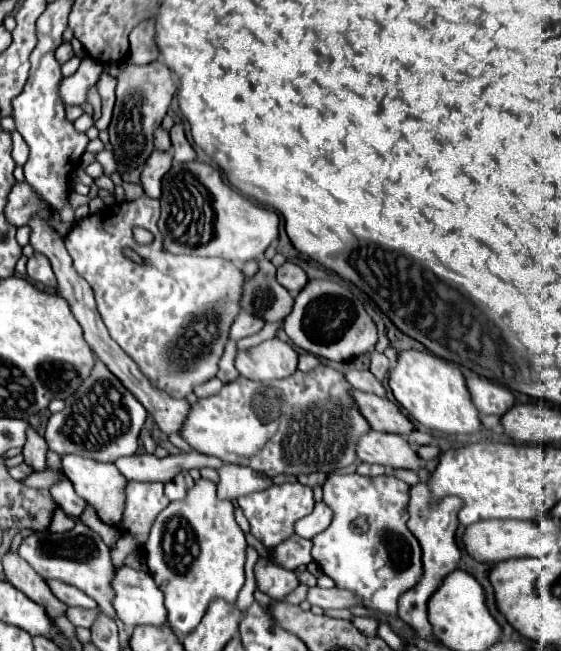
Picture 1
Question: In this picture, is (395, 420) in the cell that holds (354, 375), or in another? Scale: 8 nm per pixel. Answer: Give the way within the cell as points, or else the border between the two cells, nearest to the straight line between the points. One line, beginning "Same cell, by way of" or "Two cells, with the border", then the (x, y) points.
Two cells, with the border (354, 389), (360, 390), (361, 392), (368, 392), (369, 394), (376, 394), (380, 397), (385, 397)

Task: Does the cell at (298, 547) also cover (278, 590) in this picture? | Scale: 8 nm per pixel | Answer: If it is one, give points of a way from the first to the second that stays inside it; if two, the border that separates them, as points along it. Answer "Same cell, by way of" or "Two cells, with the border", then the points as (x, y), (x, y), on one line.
Two cells, with the border (268, 560), (272, 563), (277, 564), (277, 566), (280, 566), (281, 568), (296, 571)

